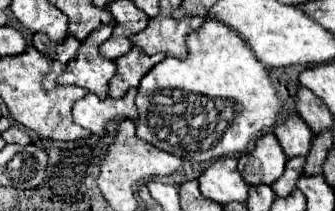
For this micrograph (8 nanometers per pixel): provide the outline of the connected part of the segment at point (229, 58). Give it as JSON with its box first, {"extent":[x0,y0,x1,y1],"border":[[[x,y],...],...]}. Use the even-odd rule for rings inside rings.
{"extent":[136,20,280,162],"border":[[[206,20],[200,30],[186,36],[188,56],[184,60],[164,58],[156,64],[138,86],[136,108],[136,136],[164,152],[186,156],[190,162],[208,162],[224,156],[238,156],[252,148],[252,142],[260,136],[258,132],[276,124],[280,110],[280,96],[268,76],[268,70],[252,56],[252,50],[224,24]]]}

